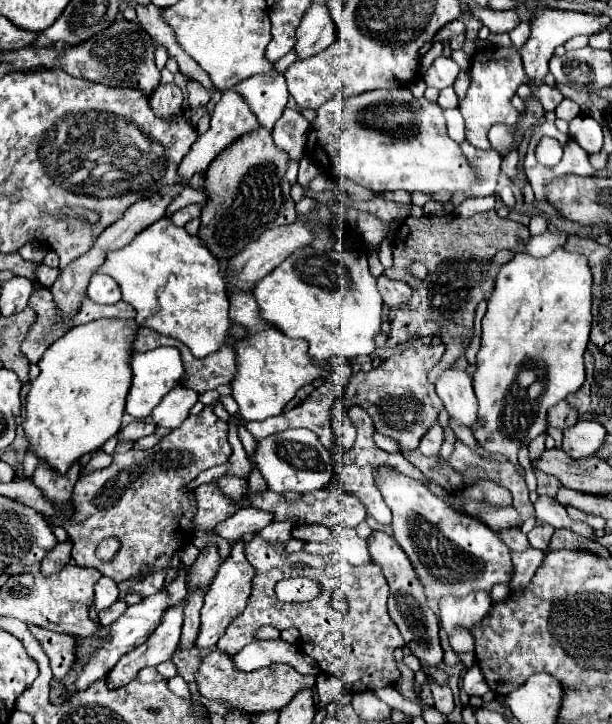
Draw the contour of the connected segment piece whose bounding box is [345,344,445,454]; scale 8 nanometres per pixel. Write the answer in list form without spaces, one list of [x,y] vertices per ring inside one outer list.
[[[443,344],[405,350],[403,354],[391,356],[387,362],[379,364],[371,372],[353,374],[345,388],[347,398],[353,398],[351,404],[359,404],[371,416],[375,430],[383,436],[393,438],[403,454],[419,446],[419,440],[429,432],[439,412],[443,410],[443,402],[435,392],[435,384],[429,382],[429,372],[441,360],[443,352]]]

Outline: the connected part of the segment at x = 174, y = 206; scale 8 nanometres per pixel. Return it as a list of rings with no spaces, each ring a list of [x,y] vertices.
[[[187,188],[187,190],[183,190],[183,192],[169,204],[165,218],[169,218],[171,214],[175,214],[179,208],[185,208],[187,204],[201,204],[201,202],[203,202],[203,194],[191,190],[191,188]]]

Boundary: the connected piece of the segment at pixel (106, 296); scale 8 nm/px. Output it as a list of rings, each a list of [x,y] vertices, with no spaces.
[[[97,272],[89,284],[89,298],[95,304],[115,304],[121,300],[119,284],[115,284],[115,280],[111,276]]]

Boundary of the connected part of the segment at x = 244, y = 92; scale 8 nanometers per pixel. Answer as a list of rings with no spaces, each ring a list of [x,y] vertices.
[[[275,68],[263,76],[251,76],[235,86],[251,110],[255,112],[259,124],[265,128],[273,128],[273,124],[281,118],[281,112],[287,104],[287,80],[285,74],[277,72]]]

